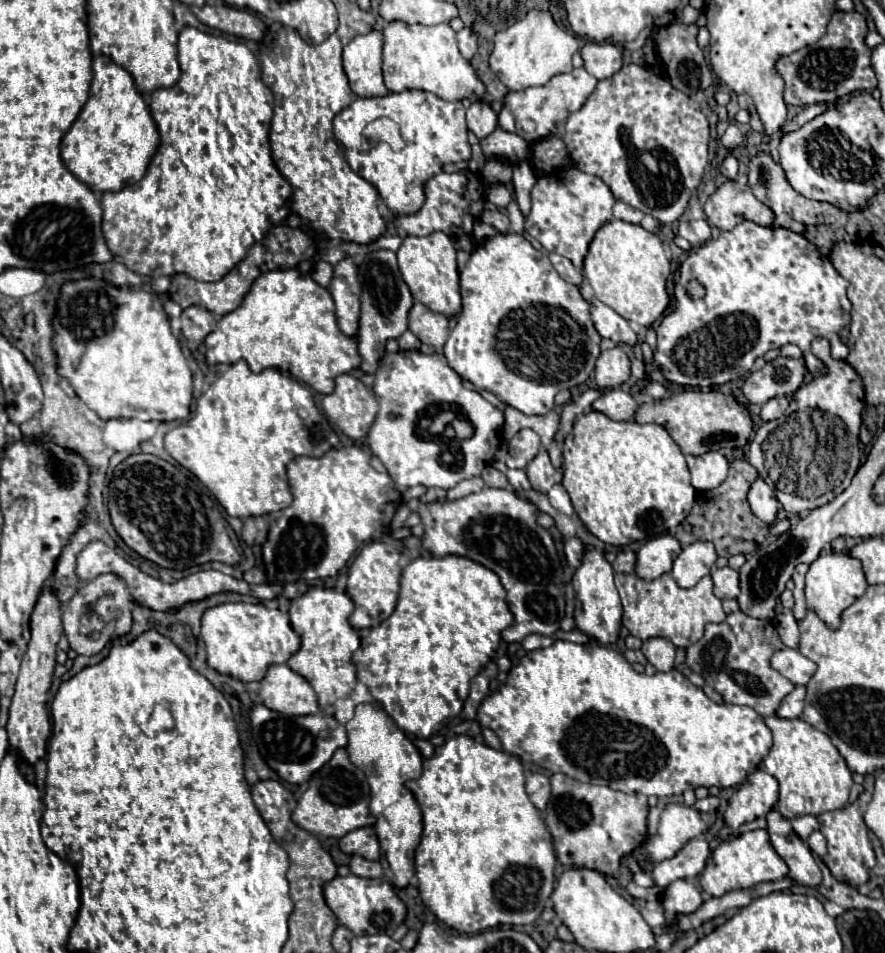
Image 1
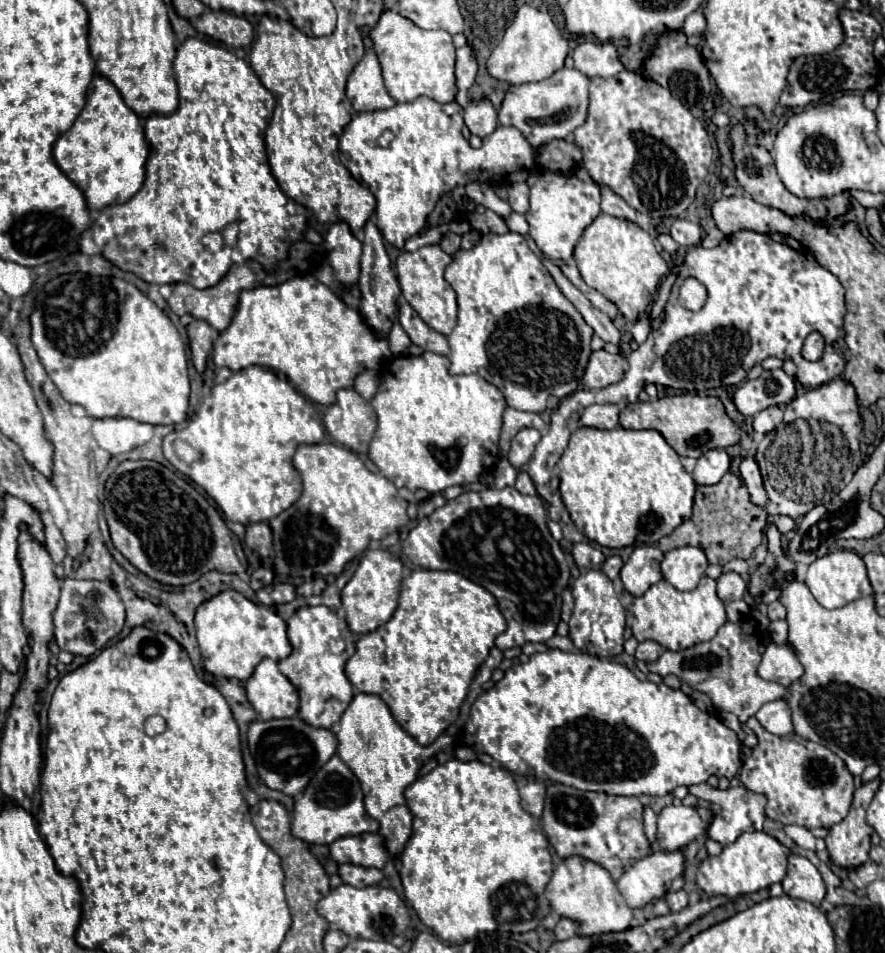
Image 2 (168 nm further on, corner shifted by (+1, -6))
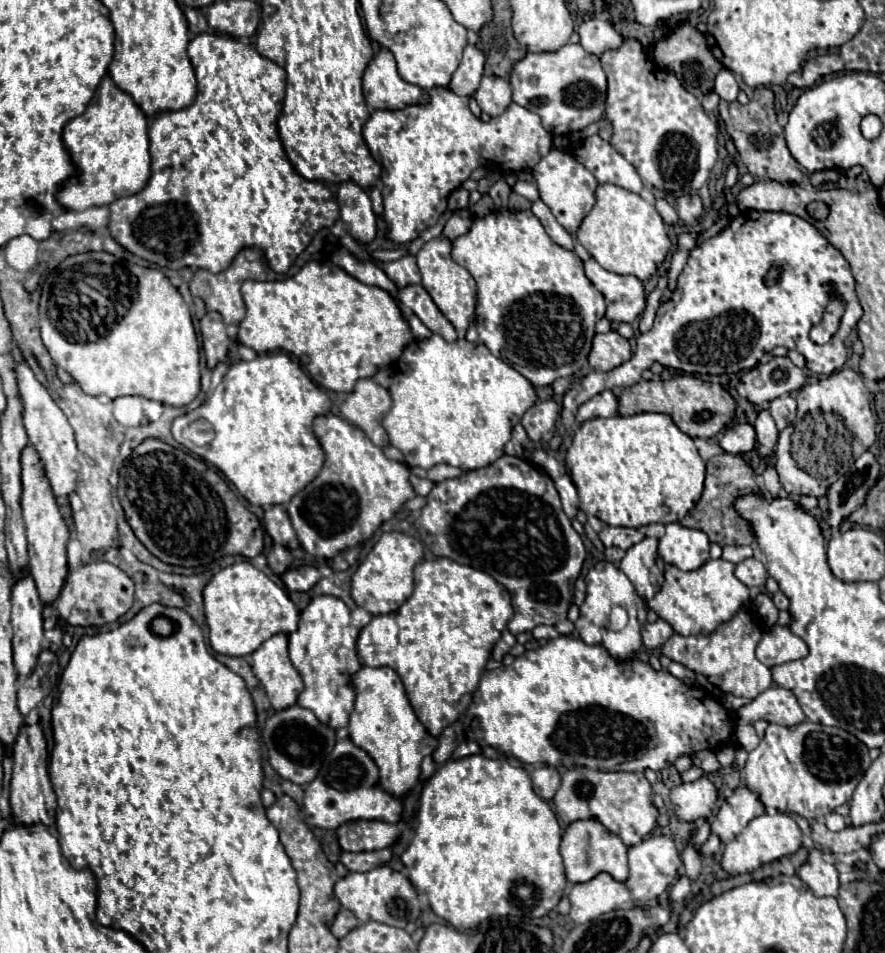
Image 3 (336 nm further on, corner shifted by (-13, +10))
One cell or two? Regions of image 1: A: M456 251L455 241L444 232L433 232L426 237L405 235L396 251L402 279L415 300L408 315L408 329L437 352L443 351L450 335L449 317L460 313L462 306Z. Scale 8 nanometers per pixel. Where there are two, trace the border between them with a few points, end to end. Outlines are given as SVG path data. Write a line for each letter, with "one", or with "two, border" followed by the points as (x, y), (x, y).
A: two, border (415, 302), (419, 301), (429, 309), (443, 313), (448, 317)

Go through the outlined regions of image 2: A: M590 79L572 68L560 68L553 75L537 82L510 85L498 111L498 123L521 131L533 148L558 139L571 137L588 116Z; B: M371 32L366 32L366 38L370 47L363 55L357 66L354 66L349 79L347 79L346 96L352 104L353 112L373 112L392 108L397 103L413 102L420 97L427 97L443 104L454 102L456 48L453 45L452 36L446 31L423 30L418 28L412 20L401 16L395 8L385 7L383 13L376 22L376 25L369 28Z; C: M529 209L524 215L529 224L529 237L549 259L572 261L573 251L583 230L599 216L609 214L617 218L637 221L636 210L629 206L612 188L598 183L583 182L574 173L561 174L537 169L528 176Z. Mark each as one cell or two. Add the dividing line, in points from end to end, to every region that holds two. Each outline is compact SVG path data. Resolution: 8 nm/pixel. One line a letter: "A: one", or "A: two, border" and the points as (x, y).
A: one
B: two, border (371, 47), (380, 65), (384, 88), (398, 102)
C: two, border (596, 183), (600, 192), (599, 204), (602, 212)

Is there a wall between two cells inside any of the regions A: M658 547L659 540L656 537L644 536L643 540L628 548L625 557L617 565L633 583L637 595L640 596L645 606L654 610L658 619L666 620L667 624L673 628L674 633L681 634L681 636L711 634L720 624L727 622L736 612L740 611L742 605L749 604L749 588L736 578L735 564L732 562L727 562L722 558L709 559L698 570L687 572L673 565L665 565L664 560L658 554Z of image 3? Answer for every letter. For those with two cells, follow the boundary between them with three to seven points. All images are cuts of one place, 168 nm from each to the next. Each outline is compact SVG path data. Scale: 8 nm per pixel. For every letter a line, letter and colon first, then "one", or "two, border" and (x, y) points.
A: two, border (665, 565), (660, 587), (644, 603)

